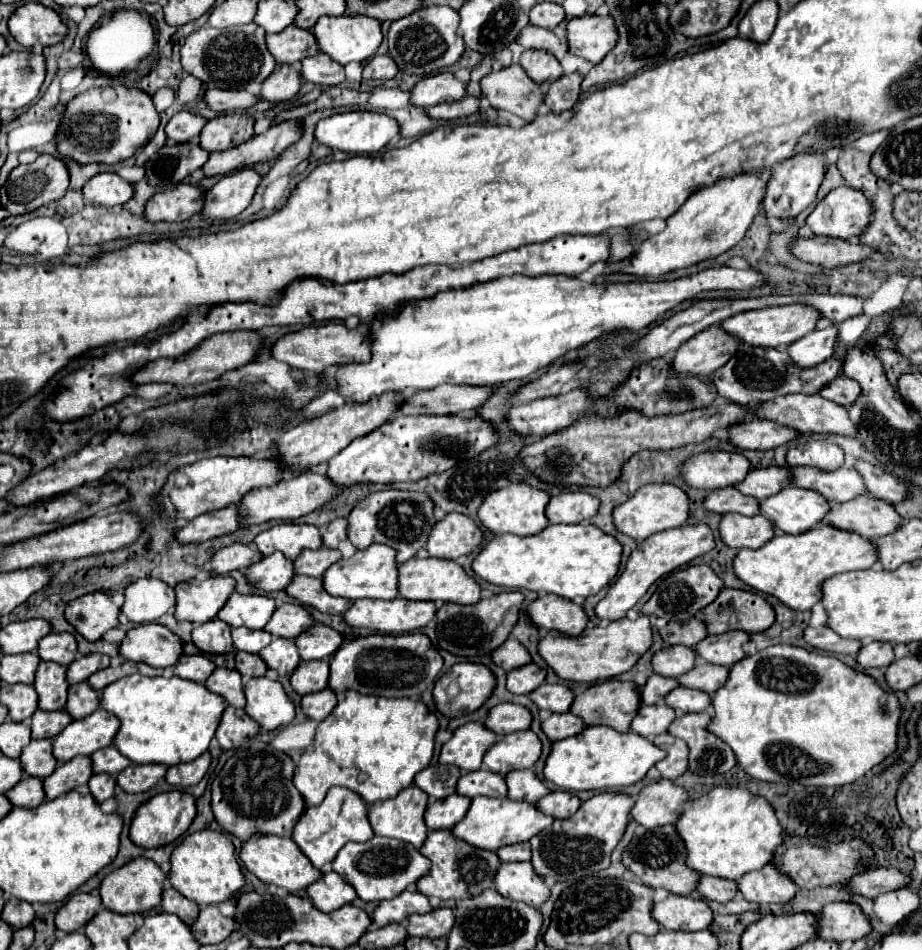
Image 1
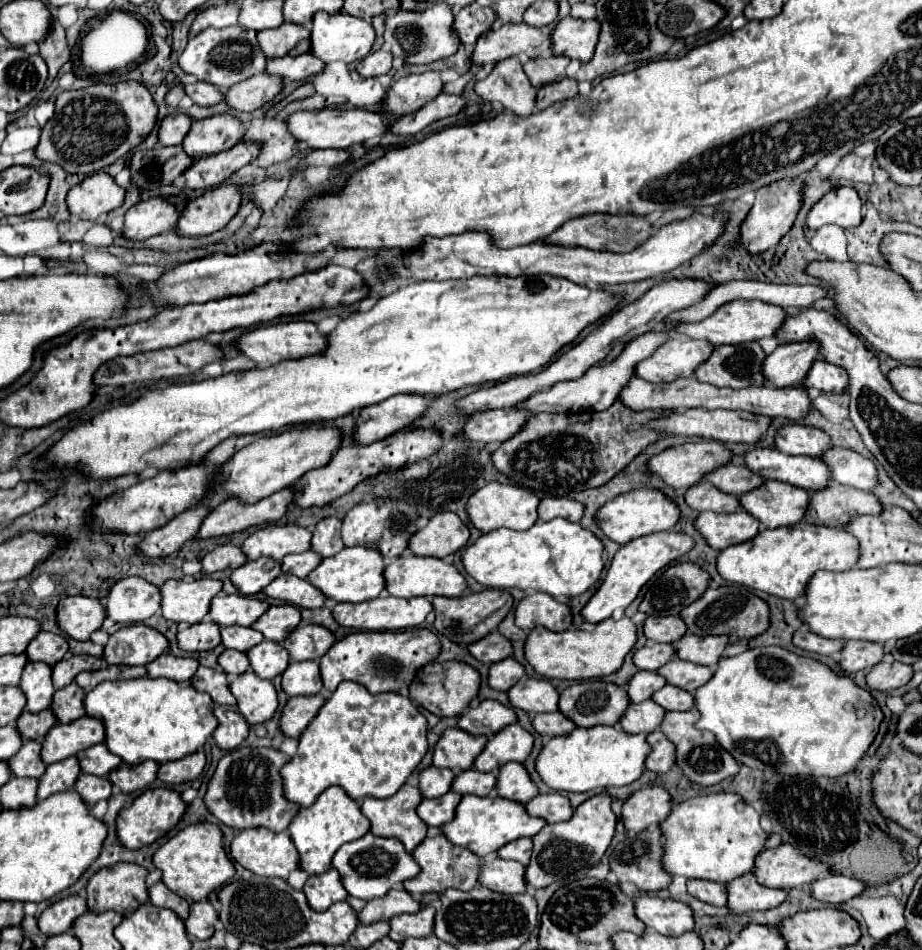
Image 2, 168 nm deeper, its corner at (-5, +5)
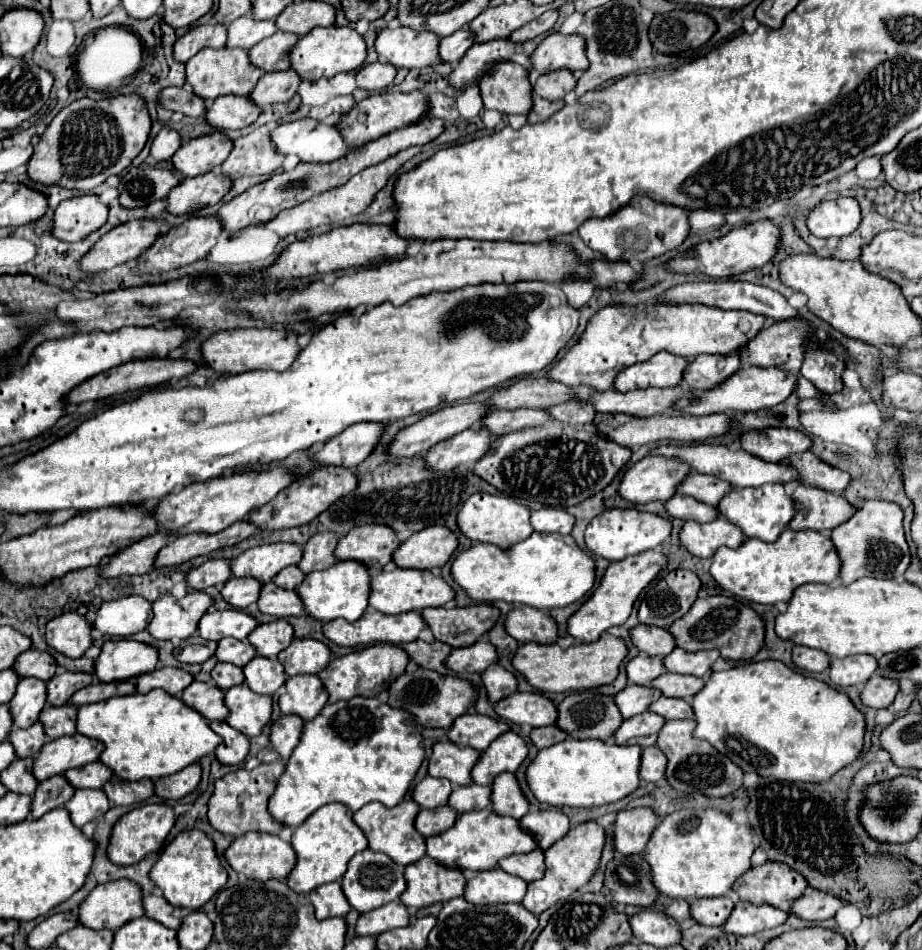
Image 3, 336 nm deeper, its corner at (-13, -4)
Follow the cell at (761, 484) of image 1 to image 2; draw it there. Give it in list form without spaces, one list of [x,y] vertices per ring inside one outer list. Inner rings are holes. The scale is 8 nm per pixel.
[[[729,463],[725,467],[719,467],[707,475],[707,479],[721,491],[741,495],[745,491],[751,491],[759,487],[765,479],[761,475],[753,475],[753,471],[747,471],[747,467],[741,467],[741,463]]]

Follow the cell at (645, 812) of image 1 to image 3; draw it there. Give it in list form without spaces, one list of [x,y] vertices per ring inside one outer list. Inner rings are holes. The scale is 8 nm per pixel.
[[[651,808],[621,810],[613,828],[613,852],[623,856],[641,854],[657,820],[659,818]]]

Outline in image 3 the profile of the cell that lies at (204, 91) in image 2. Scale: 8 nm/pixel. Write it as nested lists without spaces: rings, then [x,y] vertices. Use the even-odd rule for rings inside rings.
[[[189,86],[163,88],[163,90],[157,94],[157,102],[159,102],[159,106],[163,106],[165,110],[181,112],[183,116],[201,118],[201,116],[205,114],[205,102],[203,102],[199,96],[195,96]]]

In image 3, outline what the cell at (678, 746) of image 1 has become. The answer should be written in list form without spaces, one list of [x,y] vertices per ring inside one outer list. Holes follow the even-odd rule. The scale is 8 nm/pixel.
[[[657,746],[645,748],[643,754],[641,754],[641,768],[639,768],[641,780],[645,780],[645,782],[663,780],[665,764],[667,764],[667,758],[663,756],[663,752]]]

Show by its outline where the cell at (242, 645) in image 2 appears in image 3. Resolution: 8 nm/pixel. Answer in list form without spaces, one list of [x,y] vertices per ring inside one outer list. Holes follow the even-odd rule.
[[[221,638],[217,642],[217,650],[215,650],[215,658],[219,662],[229,662],[235,664],[239,668],[243,668],[251,658],[255,656],[255,650],[251,644],[241,642],[241,640],[233,640],[233,638]]]

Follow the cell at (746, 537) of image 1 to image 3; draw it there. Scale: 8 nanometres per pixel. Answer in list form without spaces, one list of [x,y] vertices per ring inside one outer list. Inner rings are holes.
[[[717,518],[707,524],[685,522],[679,534],[679,542],[697,558],[713,558],[719,546],[737,548],[743,544],[743,532],[727,522],[725,518]]]

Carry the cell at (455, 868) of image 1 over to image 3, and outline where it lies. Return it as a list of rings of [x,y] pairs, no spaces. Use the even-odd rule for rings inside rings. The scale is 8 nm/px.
[[[429,856],[405,866],[407,888],[401,894],[401,902],[407,908],[427,908],[435,902],[447,902],[463,896],[465,878],[459,870],[449,870],[435,864]]]

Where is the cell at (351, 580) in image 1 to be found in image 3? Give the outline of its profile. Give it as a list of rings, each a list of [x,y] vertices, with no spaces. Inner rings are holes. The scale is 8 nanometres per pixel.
[[[339,560],[327,570],[309,572],[305,576],[303,584],[299,584],[297,594],[303,602],[303,610],[307,612],[307,616],[311,616],[315,620],[329,622],[335,618],[343,618],[347,622],[355,622],[367,610],[367,598],[371,592],[369,580],[371,580],[371,576],[363,564],[357,564],[353,560],[343,560],[343,562]]]

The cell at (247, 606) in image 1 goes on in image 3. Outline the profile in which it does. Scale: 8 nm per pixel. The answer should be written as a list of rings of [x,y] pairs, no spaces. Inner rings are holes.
[[[211,610],[199,620],[197,634],[205,640],[221,640],[225,636],[245,640],[249,632],[257,626],[257,620],[241,610]]]

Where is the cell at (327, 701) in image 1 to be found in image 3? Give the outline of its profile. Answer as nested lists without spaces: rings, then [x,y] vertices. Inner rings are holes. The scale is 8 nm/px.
[[[281,716],[273,722],[269,742],[271,748],[281,756],[281,760],[289,758],[293,748],[299,744],[303,732],[303,720],[299,716]]]

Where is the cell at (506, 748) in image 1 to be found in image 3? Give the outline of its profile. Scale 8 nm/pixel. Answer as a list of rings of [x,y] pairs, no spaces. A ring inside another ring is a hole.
[[[505,732],[501,734],[497,740],[493,740],[489,744],[489,748],[479,756],[479,762],[473,766],[473,772],[471,772],[471,778],[475,784],[485,784],[485,786],[491,786],[493,784],[493,778],[501,772],[515,772],[519,768],[519,764],[527,758],[527,744],[523,742],[521,736],[517,736],[515,732]]]

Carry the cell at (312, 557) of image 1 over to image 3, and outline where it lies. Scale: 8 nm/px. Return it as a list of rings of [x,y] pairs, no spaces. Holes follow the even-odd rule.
[[[287,566],[283,568],[275,578],[273,582],[279,586],[279,588],[285,588],[285,590],[295,590],[301,582],[303,582],[305,574],[297,568],[297,566]]]

